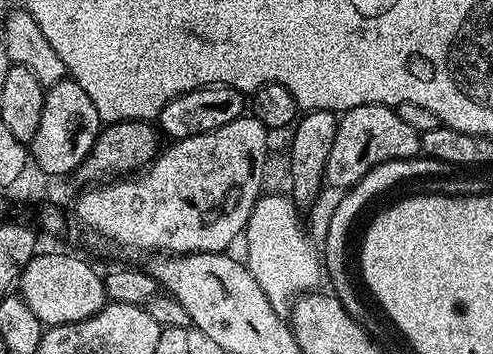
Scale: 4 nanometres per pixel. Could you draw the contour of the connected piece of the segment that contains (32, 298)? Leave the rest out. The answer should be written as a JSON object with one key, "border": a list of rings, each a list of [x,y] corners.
{"border":[[[44,252],[34,256],[28,266],[22,268],[19,277],[19,295],[25,299],[27,306],[31,306],[35,318],[39,318],[42,325],[79,323],[105,307],[107,299],[101,272],[97,273],[87,261],[80,260],[77,256],[68,256],[65,252]]]}

